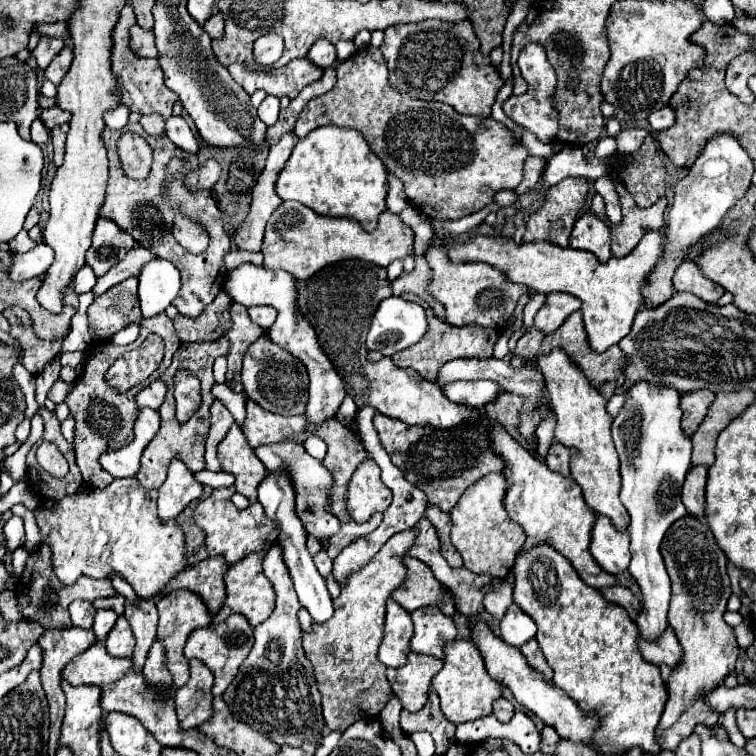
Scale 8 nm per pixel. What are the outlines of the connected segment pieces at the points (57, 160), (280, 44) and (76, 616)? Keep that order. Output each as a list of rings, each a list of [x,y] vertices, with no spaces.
[[[69,124],[58,125],[52,129],[52,145],[54,145],[54,165],[60,167],[63,163],[65,154],[66,136],[69,130]]]
[[[270,33],[270,35],[262,35],[256,39],[254,43],[254,57],[256,63],[262,67],[270,67],[274,65],[280,57],[282,57],[282,49],[284,49],[284,41],[280,35]]]
[[[74,601],[70,605],[70,617],[72,617],[72,625],[82,627],[82,629],[90,629],[92,621],[94,621],[96,609],[92,607],[92,603],[88,601]]]

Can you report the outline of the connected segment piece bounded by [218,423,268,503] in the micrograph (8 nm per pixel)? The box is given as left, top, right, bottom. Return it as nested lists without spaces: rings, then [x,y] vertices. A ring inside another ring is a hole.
[[[236,423],[220,441],[218,459],[222,463],[222,469],[236,477],[236,491],[242,493],[250,503],[256,503],[256,489],[268,475],[268,469],[254,455],[254,449],[248,445],[242,429]]]

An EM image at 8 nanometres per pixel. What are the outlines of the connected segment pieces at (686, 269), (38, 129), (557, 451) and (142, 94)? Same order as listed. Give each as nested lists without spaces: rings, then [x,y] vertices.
[[[686,259],[678,269],[676,269],[676,275],[674,275],[674,287],[676,291],[688,291],[688,293],[694,293],[696,297],[700,297],[702,301],[706,303],[716,303],[724,289],[716,283],[712,283],[710,279],[706,279],[698,265],[690,259]]]
[[[36,119],[30,129],[32,129],[32,141],[34,141],[34,143],[44,145],[44,143],[48,141],[50,135],[48,135],[48,131],[46,131],[46,127],[44,127],[44,123],[42,123],[40,119]]]
[[[554,443],[554,471],[560,473],[560,475],[570,475],[570,467],[568,467],[568,455],[572,451],[570,449],[564,449],[564,445],[560,443]]]
[[[126,5],[120,11],[120,19],[116,23],[116,29],[112,33],[114,37],[114,49],[112,49],[112,73],[116,73],[116,81],[120,85],[120,103],[128,105],[132,111],[138,111],[142,115],[160,113],[164,119],[172,115],[172,107],[178,101],[178,95],[170,91],[164,85],[164,75],[160,69],[160,63],[156,59],[140,59],[128,49],[128,31],[136,23],[134,11],[130,5]]]

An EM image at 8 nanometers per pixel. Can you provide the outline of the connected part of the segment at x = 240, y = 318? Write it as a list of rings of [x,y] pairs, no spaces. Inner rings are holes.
[[[234,303],[232,305],[232,329],[228,331],[228,339],[230,339],[230,355],[228,355],[228,373],[226,373],[226,385],[240,393],[242,391],[242,381],[240,381],[240,369],[242,369],[242,357],[244,357],[244,349],[248,349],[248,345],[252,345],[252,341],[256,341],[256,337],[260,337],[264,331],[260,327],[256,327],[256,323],[250,321],[248,317],[248,309],[244,305]]]

